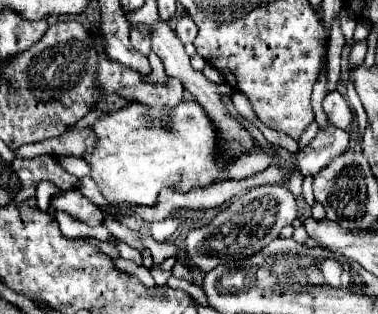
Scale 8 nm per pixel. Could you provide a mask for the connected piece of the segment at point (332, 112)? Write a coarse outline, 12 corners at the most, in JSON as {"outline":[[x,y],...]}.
{"outline":[[333,91],[325,97],[327,119],[345,131],[353,131],[355,115],[347,99]]}

